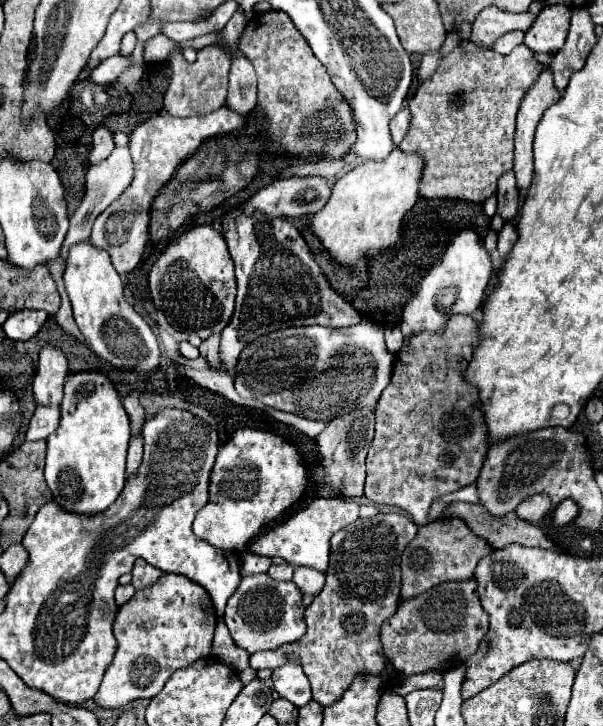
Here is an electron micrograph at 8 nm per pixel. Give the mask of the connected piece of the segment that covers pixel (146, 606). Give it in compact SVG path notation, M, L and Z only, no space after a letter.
M162 574L154 588L136 592L134 598L118 610L114 620L118 650L104 672L94 702L100 708L116 710L132 700L154 698L174 670L186 668L210 654L214 628L216 610L208 592L184 576Z

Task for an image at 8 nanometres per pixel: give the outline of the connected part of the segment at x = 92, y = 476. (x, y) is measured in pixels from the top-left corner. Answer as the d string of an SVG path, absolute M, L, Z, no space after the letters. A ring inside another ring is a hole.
M102 372L68 374L60 404L60 426L46 440L44 474L54 502L78 514L104 512L124 488L128 440L130 418L108 376ZM76 394L80 394L80 400L74 398Z

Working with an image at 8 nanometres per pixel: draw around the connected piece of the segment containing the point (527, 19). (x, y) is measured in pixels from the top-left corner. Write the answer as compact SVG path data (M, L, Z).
M488 6L474 20L468 40L480 48L494 48L494 42L500 36L504 36L510 30L526 32L534 24L534 20L536 20L536 14L532 14L532 12L510 14L496 6Z

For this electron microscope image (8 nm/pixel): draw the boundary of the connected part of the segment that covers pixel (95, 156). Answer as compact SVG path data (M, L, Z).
M96 128L92 134L92 150L88 154L88 164L98 164L104 158L110 156L110 152L114 150L114 142L112 142L112 132L106 128Z

